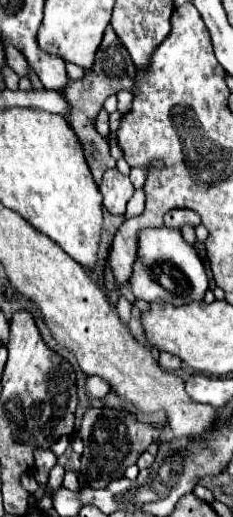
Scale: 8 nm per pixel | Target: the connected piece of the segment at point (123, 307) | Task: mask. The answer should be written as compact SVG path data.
M120 295L116 308L122 321L128 324L131 318L132 304L123 295Z

